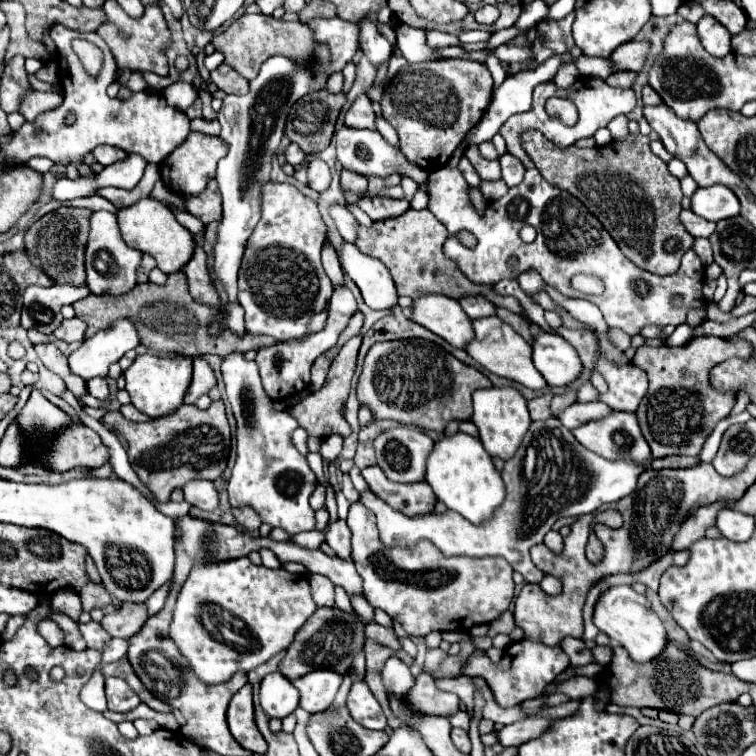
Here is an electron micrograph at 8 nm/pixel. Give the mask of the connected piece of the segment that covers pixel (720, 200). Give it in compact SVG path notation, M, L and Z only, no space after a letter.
M715 184L695 190L691 196L691 210L705 220L719 222L739 214L739 200L727 186Z

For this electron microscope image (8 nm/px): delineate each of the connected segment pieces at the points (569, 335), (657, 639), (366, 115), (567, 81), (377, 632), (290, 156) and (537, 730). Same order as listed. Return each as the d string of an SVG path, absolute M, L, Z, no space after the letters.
M561 326L559 328L559 336L563 336L577 350L583 368L589 368L589 370L595 368L595 358L599 354L599 346L597 346L595 334L591 334L587 330L571 330L571 328Z
M611 586L611 588L607 588L595 604L593 624L603 634L607 634L613 642L623 646L635 662L649 662L649 660L657 658L667 644L667 632L665 632L661 620L651 610L647 598L643 594L637 594L631 586Z
M359 94L357 100L351 104L351 108L345 114L345 126L375 130L375 112L367 94Z
M563 64L555 74L555 84L561 88L569 88L579 78L579 70L571 64Z
M367 622L365 624L365 636L371 638L371 640L375 640L375 642L379 642L379 644L383 644L383 646L393 648L393 650L401 648L401 644L399 644L393 628L385 628L385 626L377 624L377 622Z
M289 144L287 150L285 150L285 158L287 158L287 164L291 164L291 166L299 166L299 164L303 164L305 154L303 154L303 150L301 150L299 146Z
M525 718L519 722L513 722L499 730L499 742L503 746L521 746L523 742L535 740L547 730L551 730L551 718Z

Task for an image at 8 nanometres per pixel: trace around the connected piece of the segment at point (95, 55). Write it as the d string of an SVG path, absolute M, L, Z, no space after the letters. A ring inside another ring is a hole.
M75 40L71 46L73 46L75 54L79 56L85 72L91 78L97 78L99 72L101 72L101 66L103 66L103 52L95 44L91 44L87 40Z

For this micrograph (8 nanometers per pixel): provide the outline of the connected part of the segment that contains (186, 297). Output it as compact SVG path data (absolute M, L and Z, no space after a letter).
M183 272L171 274L163 286L147 282L147 284L137 284L133 290L121 296L91 294L89 298L75 302L73 308L75 308L77 318L81 318L87 324L87 336L107 328L119 318L129 318L135 322L143 346L157 352L175 352L175 354L185 354L191 358L217 354L223 358L235 352L237 348L265 348L265 346L275 344L275 340L271 340L269 336L255 336L255 334L235 336L229 330L223 330L219 334L209 334L207 326L217 322L219 312L217 308L211 308L207 304L199 304L193 300L193 296L189 294L187 276Z

